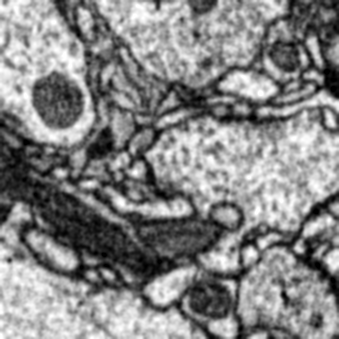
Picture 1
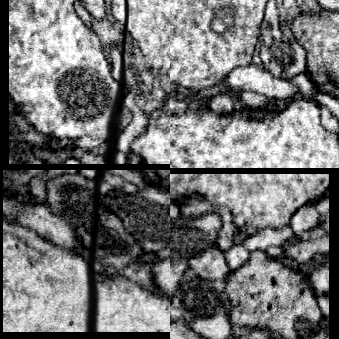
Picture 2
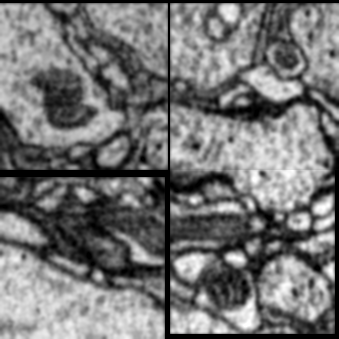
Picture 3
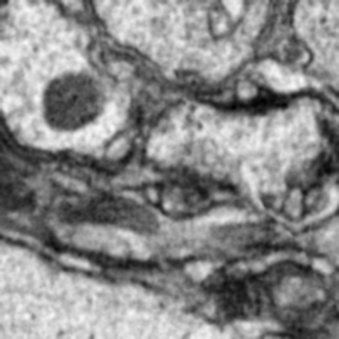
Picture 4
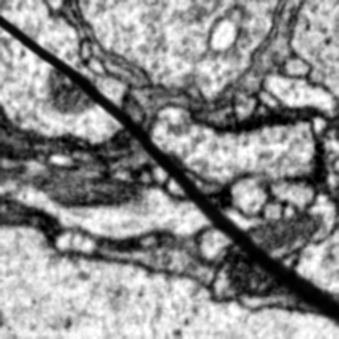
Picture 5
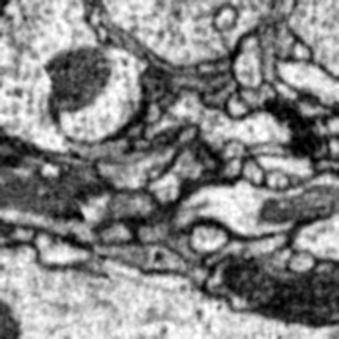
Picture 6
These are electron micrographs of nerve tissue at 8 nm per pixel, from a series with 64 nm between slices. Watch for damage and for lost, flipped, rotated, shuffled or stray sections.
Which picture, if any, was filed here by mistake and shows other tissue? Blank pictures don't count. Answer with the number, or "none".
none

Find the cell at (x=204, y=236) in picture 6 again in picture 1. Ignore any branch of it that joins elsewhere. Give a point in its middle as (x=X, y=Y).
(x=165, y=290)

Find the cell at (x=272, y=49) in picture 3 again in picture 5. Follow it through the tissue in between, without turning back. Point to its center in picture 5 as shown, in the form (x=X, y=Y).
(x=294, y=67)

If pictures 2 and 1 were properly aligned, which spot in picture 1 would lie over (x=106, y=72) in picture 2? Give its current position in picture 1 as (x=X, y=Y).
(x=86, y=78)

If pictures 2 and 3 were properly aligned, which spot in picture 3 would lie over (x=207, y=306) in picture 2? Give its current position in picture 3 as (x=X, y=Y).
(x=227, y=299)

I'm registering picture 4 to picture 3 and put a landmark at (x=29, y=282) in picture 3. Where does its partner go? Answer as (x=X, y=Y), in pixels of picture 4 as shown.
(x=30, y=279)

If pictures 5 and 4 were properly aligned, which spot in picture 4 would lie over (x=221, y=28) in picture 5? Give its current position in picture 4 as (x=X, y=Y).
(x=222, y=15)

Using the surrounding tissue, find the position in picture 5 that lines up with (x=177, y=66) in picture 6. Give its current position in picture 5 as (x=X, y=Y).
(x=172, y=87)

